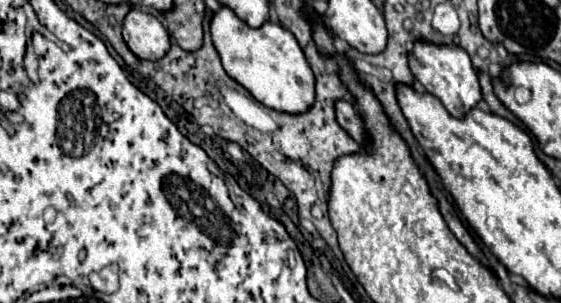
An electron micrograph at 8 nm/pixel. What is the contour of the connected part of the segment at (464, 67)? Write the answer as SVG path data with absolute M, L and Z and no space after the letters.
M415 42L415 48L409 56L409 66L413 76L427 88L427 92L439 98L449 114L455 118L465 118L465 114L483 100L479 78L471 64L471 58L459 46L433 46L425 42Z

